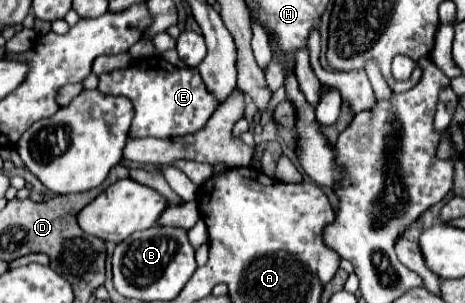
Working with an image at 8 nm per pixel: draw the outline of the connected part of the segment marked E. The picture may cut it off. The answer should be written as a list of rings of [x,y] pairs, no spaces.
[[[145,59],[135,67],[117,69],[99,75],[99,91],[105,95],[125,95],[135,107],[129,129],[131,137],[179,137],[205,127],[219,101],[211,95],[197,69],[179,69],[163,59]]]

